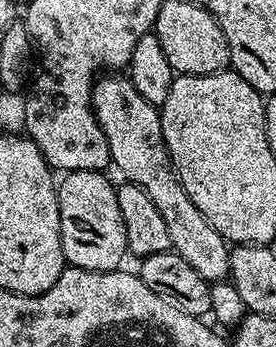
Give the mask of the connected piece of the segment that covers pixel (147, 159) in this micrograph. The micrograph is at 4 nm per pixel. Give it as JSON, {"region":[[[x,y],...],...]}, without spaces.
{"region":[[[108,74],[97,79],[92,88],[92,108],[96,111],[96,121],[102,126],[102,134],[106,134],[111,163],[120,167],[127,183],[146,190],[165,219],[166,228],[170,230],[171,251],[186,258],[186,263],[196,273],[202,274],[204,280],[227,281],[230,270],[229,241],[224,240],[222,234],[218,234],[218,230],[214,230],[214,226],[210,226],[210,222],[202,218],[202,210],[198,210],[198,206],[190,202],[190,194],[186,194],[186,186],[182,186],[178,178],[170,150],[164,141],[160,108],[146,102],[146,98],[138,94],[131,80],[120,74]]]}

